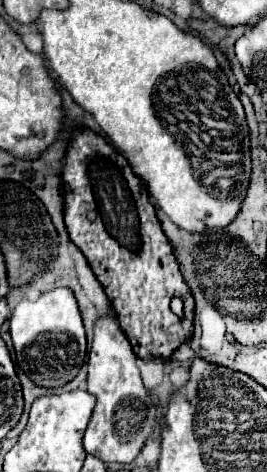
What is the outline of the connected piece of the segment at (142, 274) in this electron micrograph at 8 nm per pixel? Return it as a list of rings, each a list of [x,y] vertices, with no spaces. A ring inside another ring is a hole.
[[[77,130],[67,156],[63,158],[63,200],[65,200],[65,224],[71,242],[83,252],[93,274],[105,288],[111,306],[117,314],[121,330],[129,338],[133,352],[141,360],[151,358],[171,358],[171,354],[193,334],[193,310],[195,302],[189,286],[185,284],[179,264],[173,256],[173,248],[161,230],[161,222],[149,202],[147,188],[141,178],[137,178],[123,154],[119,154],[113,144],[107,144],[99,134],[91,130]],[[173,298],[183,300],[183,318],[177,318],[169,304]]]

